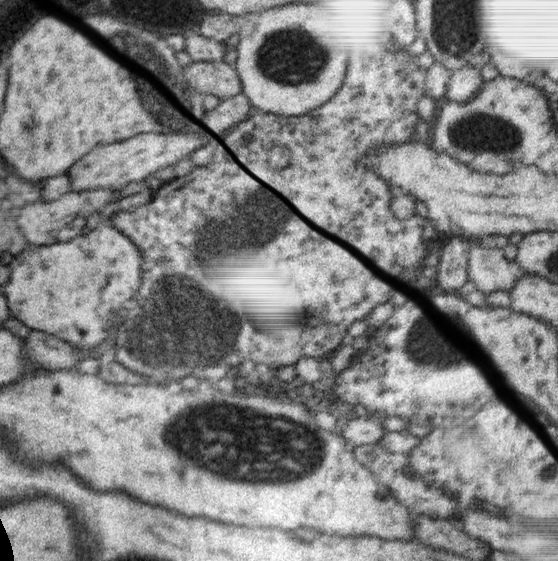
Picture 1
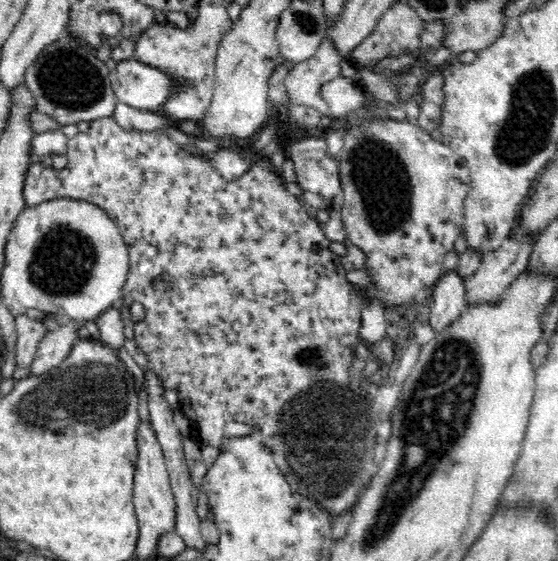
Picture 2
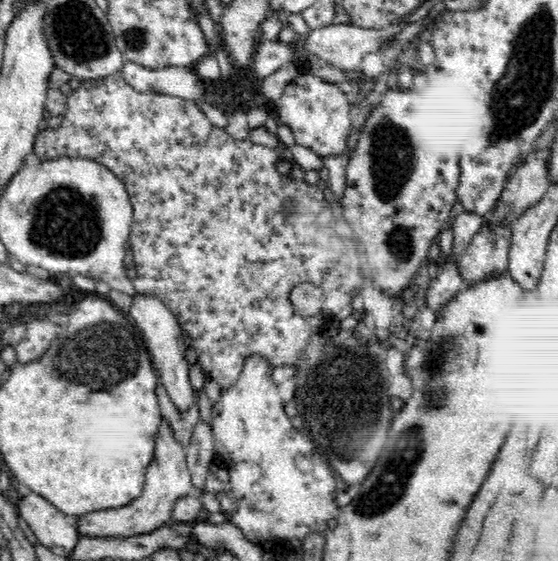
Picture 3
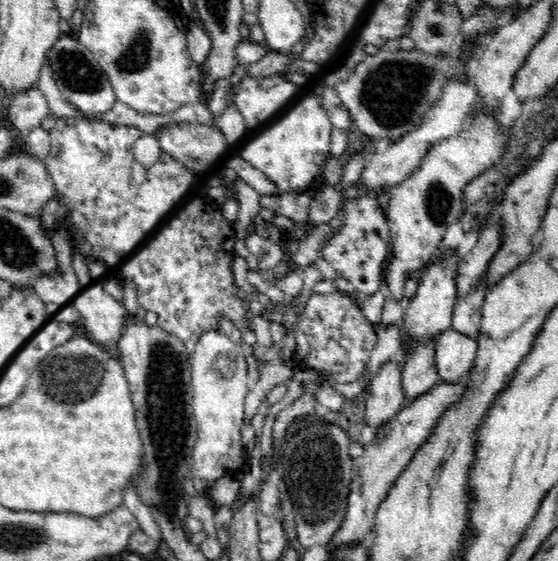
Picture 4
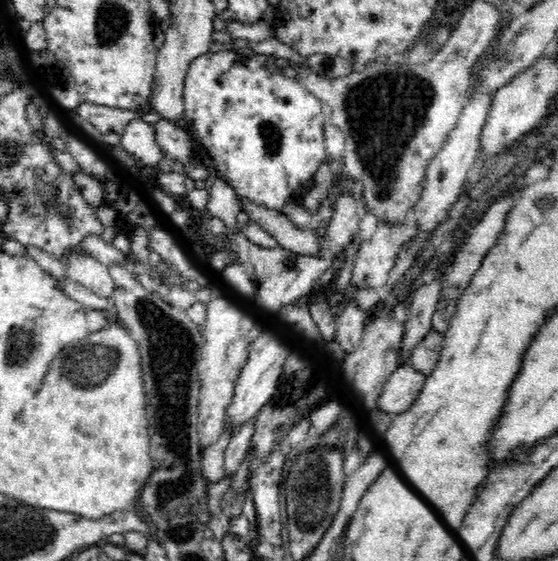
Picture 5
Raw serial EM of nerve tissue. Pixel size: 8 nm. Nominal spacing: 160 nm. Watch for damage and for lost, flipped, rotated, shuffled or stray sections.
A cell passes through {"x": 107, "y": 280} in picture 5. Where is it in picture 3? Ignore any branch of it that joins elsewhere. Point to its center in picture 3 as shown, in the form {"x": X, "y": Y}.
{"x": 164, "y": 336}

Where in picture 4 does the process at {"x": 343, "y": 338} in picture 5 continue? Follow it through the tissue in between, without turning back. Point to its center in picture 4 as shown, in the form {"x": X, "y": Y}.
{"x": 419, "y": 211}

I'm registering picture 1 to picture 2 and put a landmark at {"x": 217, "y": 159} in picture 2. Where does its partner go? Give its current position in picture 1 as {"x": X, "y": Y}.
{"x": 414, "y": 183}

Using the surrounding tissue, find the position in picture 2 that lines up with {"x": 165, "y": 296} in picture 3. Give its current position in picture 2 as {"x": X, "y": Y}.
{"x": 150, "y": 336}

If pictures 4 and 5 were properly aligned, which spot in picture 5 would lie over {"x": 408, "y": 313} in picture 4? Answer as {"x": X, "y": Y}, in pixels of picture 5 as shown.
{"x": 375, "y": 345}

